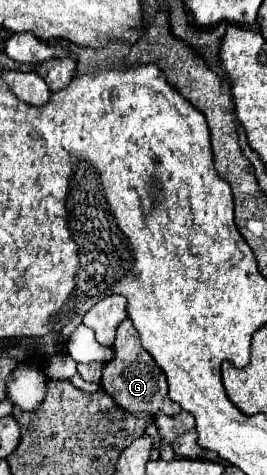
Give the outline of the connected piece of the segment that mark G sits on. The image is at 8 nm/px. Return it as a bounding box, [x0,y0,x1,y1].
[101,318,181,416]

